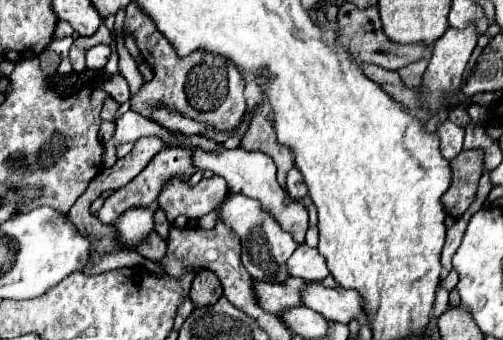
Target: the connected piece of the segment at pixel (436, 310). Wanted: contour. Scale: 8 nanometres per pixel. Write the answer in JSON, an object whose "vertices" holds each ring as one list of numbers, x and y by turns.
{"vertices":[[439,284,437,292,435,292,435,304,433,304,433,316,439,318,439,314,447,308,447,302,449,302,449,290,445,290,443,284]]}

